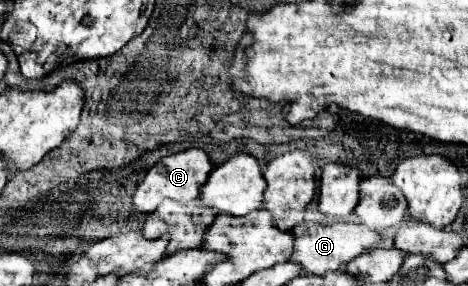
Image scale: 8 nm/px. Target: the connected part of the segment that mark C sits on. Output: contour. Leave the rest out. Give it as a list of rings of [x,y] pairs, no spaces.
[[[188,148],[188,150],[182,150],[182,152],[176,152],[176,154],[170,154],[166,158],[162,158],[158,164],[154,164],[146,178],[142,180],[142,184],[138,186],[136,194],[132,196],[132,212],[134,214],[150,214],[158,208],[158,204],[166,198],[170,200],[176,200],[176,202],[182,202],[182,204],[188,204],[192,200],[198,198],[198,192],[202,188],[202,184],[206,184],[206,176],[210,174],[210,170],[214,168],[210,156],[200,150],[200,148]]]

